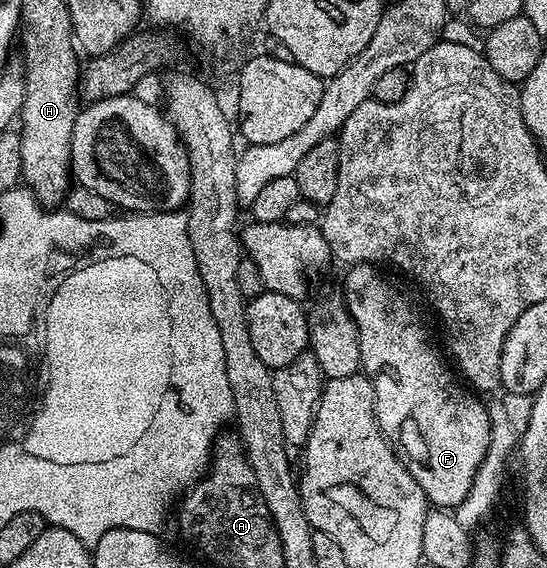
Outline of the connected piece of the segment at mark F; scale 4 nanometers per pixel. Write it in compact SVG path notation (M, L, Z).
M356 263L347 271L344 298L358 327L361 370L374 383L378 426L424 489L427 500L438 509L456 508L468 497L488 453L487 404L482 404L478 400L481 398L460 382L444 351L442 356L441 349L430 340L413 305L382 279L377 266Z

